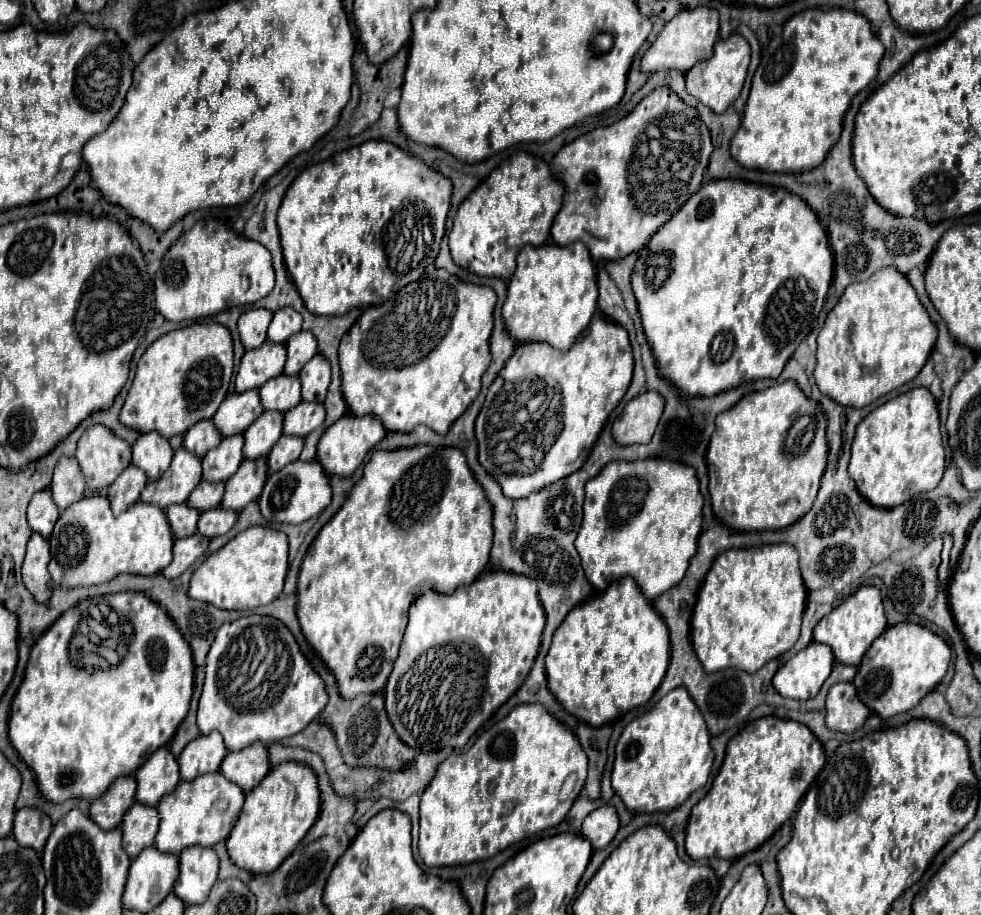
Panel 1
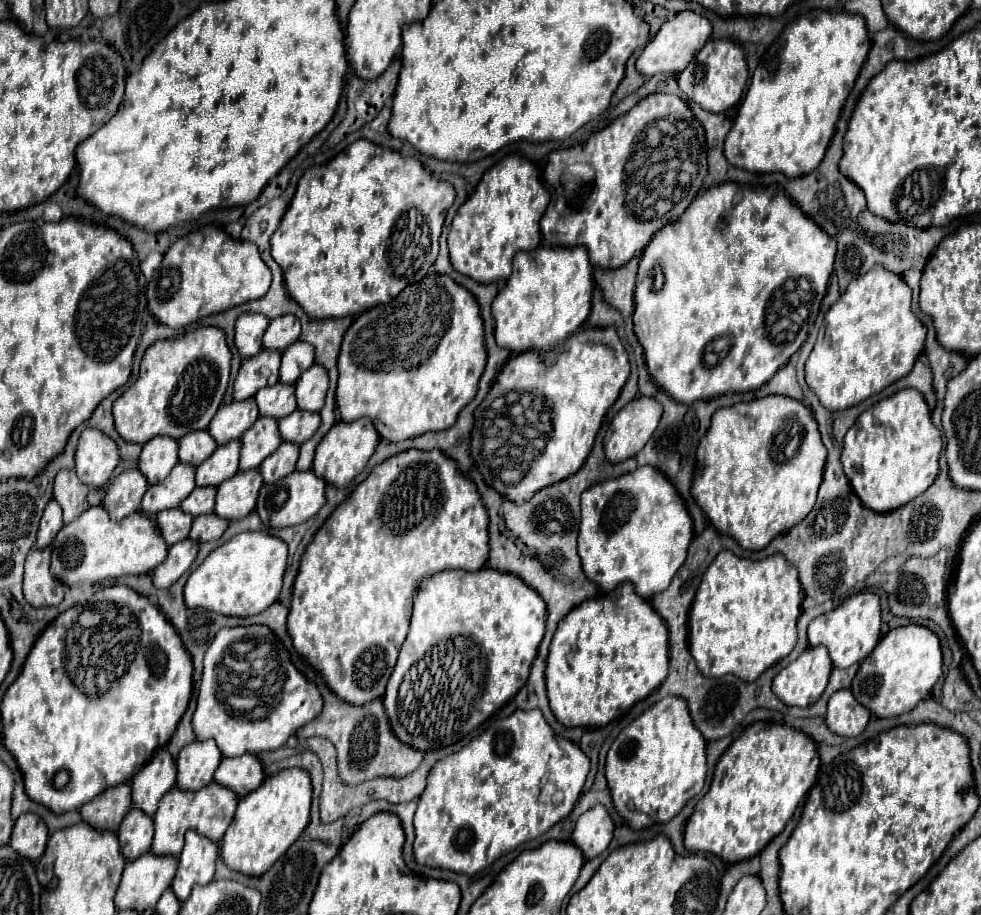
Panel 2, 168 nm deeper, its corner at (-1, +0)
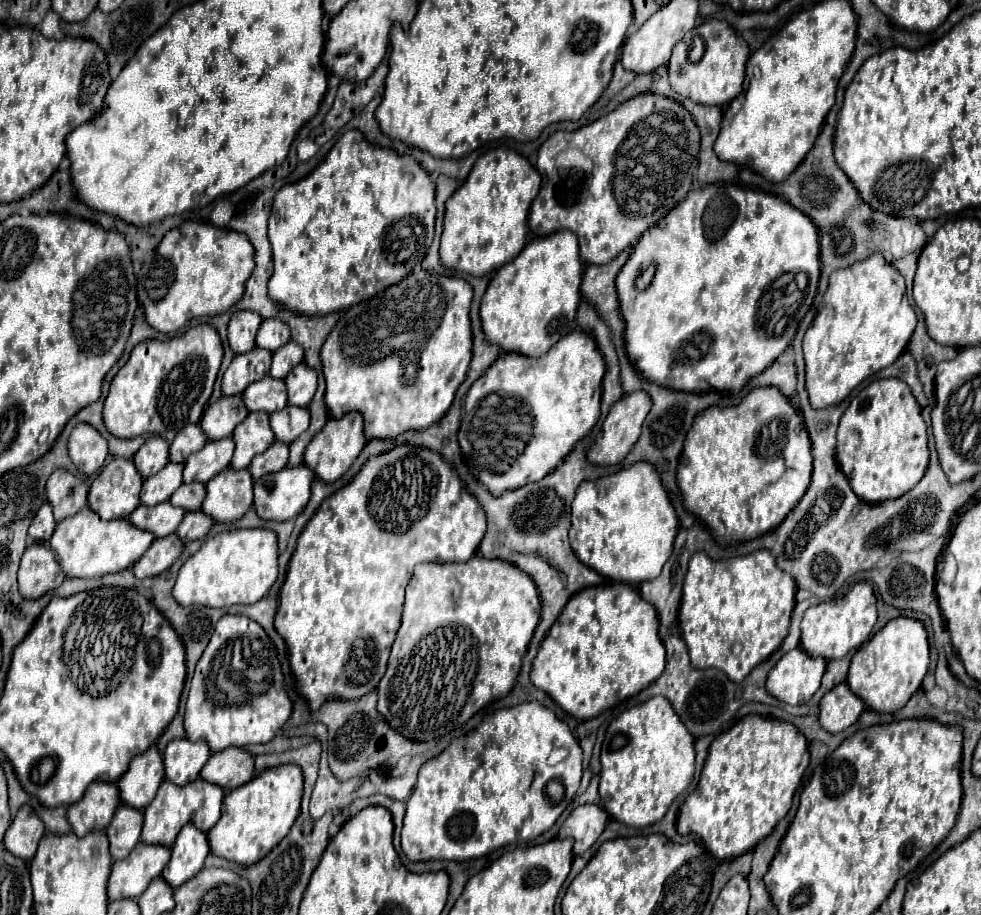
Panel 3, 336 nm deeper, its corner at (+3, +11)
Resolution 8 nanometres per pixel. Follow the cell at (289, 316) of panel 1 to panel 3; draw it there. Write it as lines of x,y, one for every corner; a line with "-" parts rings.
272,317
272,319
264,319
258,335
256,335
256,345
268,351
276,351
280,345
290,341
290,329
284,321

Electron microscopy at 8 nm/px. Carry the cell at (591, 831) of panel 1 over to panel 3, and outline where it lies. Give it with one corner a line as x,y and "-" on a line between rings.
580,805
572,809
572,813
566,817
566,821
560,827
558,837
574,839
574,855
582,855
588,851
594,841
602,835
608,823
608,813
598,805

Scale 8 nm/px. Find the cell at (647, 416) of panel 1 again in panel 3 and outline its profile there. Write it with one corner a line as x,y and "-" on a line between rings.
644,391
628,393
620,401
616,401
610,407
610,413
608,413
606,421
602,423
602,435
596,439
596,443
588,451
588,459
596,465
616,465
616,463
620,463
630,453
634,443
638,441
640,427
642,427
650,409
652,409
652,399

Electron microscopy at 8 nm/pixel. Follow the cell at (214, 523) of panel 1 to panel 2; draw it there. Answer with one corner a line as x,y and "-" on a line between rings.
204,514
204,516
196,516
192,522
192,530
190,530
190,538
196,542
212,542
218,540
224,530
228,528
228,520
214,516
214,514

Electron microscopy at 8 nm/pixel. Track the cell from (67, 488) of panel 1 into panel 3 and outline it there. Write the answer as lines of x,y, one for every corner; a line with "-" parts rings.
56,469
46,483
46,497
54,507
56,521
62,521
86,507
86,493
86,485
66,469

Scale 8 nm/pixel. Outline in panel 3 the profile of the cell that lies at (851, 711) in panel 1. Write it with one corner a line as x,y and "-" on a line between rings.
846,683
830,689
820,701
820,725
828,733
840,733
854,725
864,711
864,701
860,701

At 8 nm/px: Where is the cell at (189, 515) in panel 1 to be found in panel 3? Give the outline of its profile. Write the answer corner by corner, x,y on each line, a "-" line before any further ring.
170,501
158,503
154,507
138,505
136,511
130,515
130,523
154,533
154,537
166,537
170,533
176,533
180,521
184,519
184,509
174,507

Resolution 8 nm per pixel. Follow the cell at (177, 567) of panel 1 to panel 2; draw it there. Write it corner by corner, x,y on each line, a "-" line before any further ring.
186,538
174,546
168,548
168,556
164,560
164,564
156,566
152,570
152,582
156,588
168,588
172,586
188,568
190,564
194,562
196,554
198,554
198,542

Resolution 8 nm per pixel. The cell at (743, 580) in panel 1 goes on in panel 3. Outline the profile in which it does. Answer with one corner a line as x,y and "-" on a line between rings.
768,549
718,561
710,559
706,553
694,553
684,577
684,595
678,615
692,667
716,667
732,681
744,681
788,635
794,597
794,579
778,569
776,557
772,557

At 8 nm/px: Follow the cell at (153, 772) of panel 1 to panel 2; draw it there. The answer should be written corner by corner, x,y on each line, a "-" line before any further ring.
158,750
156,756
132,778
132,806
148,816
154,816
160,798
176,784
176,764
168,750

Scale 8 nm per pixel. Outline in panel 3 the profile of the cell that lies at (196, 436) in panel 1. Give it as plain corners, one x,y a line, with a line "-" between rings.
188,423
184,429
178,431
178,435
170,445
170,461
184,463
186,457
200,451
206,445
206,441
208,439
204,437
204,431
200,429
200,425

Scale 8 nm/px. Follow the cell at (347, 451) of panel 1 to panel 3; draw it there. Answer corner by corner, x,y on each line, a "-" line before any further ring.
354,411
354,413
344,415
342,419
330,419
324,425
324,429
306,447
304,465
308,465
308,469
312,469
316,473
316,477
320,477
322,481
334,483
336,479
340,479
350,469
350,465
360,455
360,451
364,449
364,445
366,445
364,417
358,411

